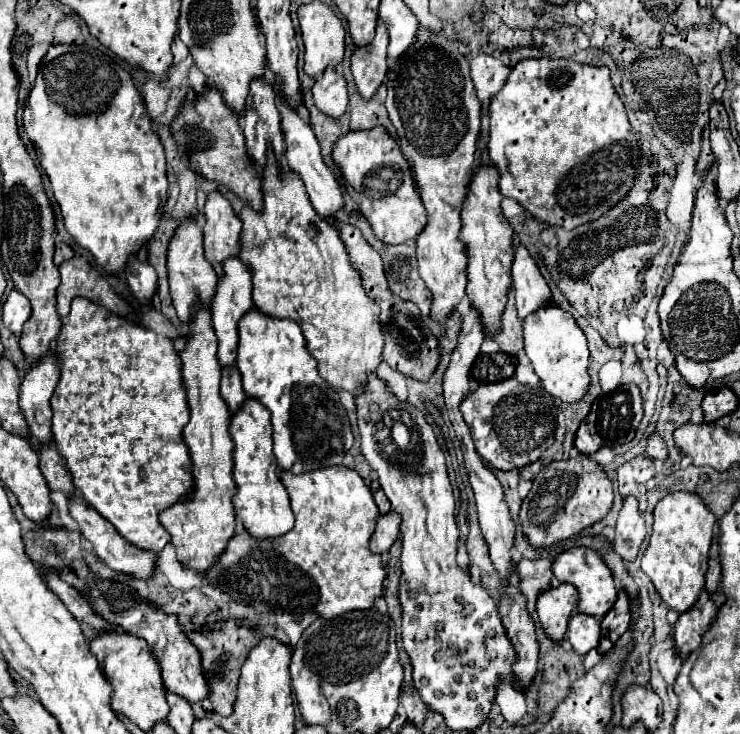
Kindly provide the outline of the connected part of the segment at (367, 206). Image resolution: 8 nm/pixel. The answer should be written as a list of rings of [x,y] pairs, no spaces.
[[[383,126],[371,130],[349,130],[333,146],[333,160],[341,168],[345,188],[359,204],[363,216],[371,222],[373,232],[385,244],[401,244],[415,240],[425,228],[425,206],[415,190],[409,162],[403,158],[401,148]]]

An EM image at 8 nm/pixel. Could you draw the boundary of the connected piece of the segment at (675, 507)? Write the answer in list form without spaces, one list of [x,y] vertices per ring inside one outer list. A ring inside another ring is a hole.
[[[691,492],[667,494],[663,500],[657,502],[653,514],[653,534],[649,538],[649,546],[643,552],[641,568],[655,584],[655,590],[659,592],[661,600],[671,610],[685,612],[697,602],[705,586],[705,570],[713,538],[715,516],[703,504],[703,500]]]

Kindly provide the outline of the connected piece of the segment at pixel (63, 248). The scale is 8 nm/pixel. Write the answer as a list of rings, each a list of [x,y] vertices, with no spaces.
[[[57,242],[55,244],[55,264],[59,266],[61,262],[65,262],[69,258],[73,258],[73,248],[67,246],[65,242]]]

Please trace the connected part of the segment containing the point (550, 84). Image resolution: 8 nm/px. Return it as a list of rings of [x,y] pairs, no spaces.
[[[525,58],[515,64],[503,90],[489,104],[488,155],[493,146],[505,148],[507,172],[500,177],[499,192],[517,200],[527,212],[547,224],[573,230],[583,222],[603,216],[611,206],[625,198],[633,184],[639,146],[627,120],[621,98],[617,96],[607,66],[583,66],[573,60]]]

